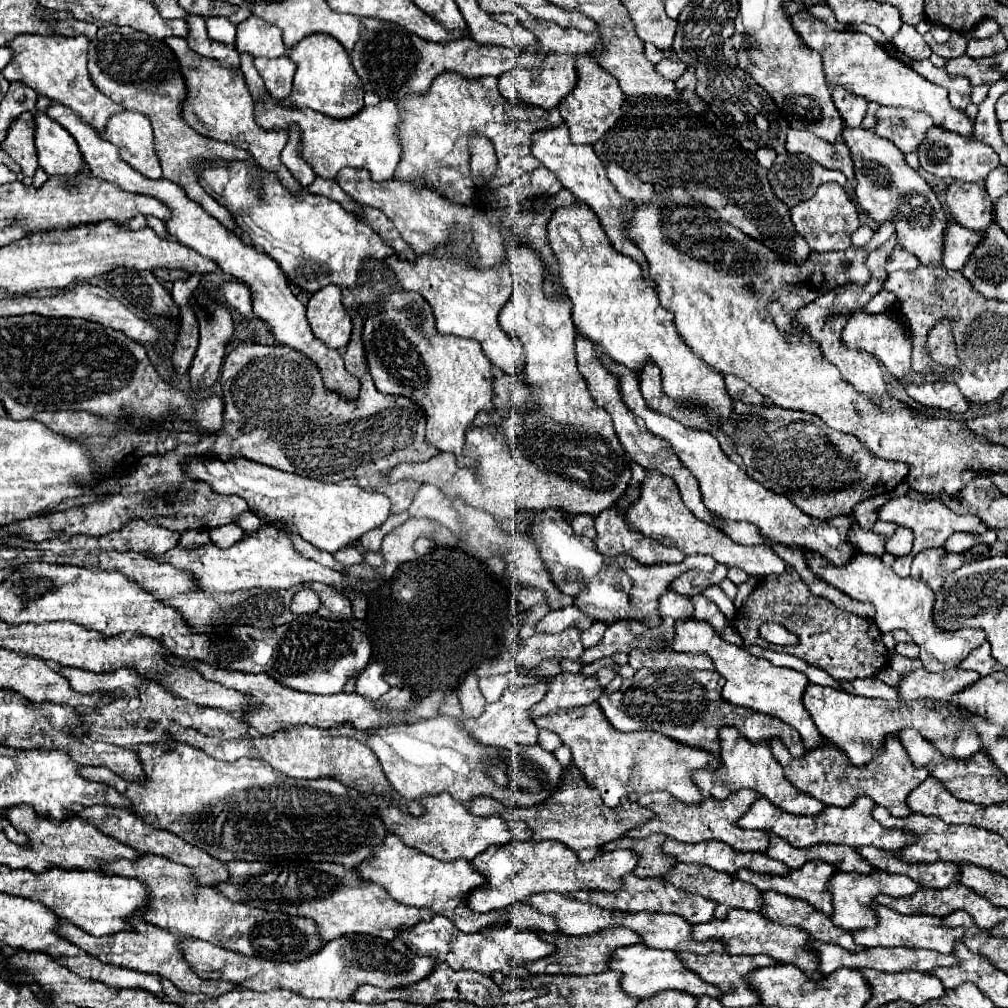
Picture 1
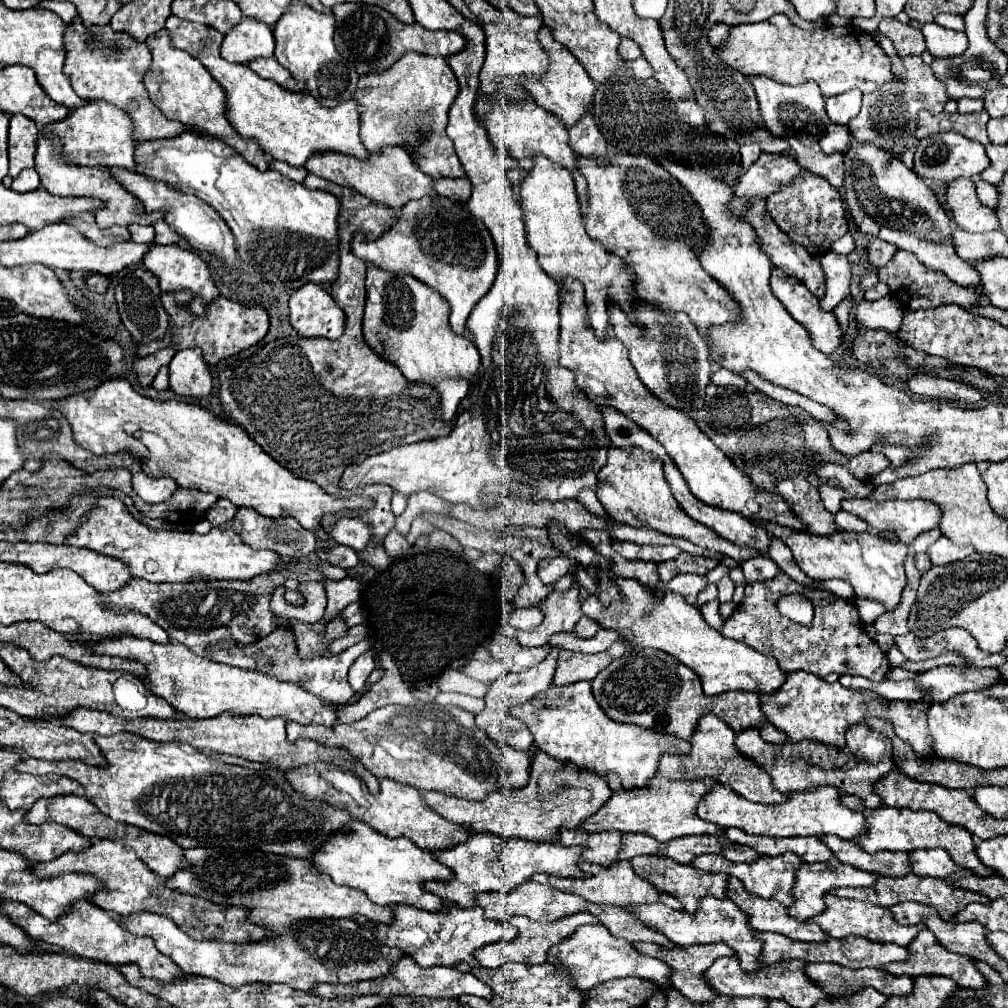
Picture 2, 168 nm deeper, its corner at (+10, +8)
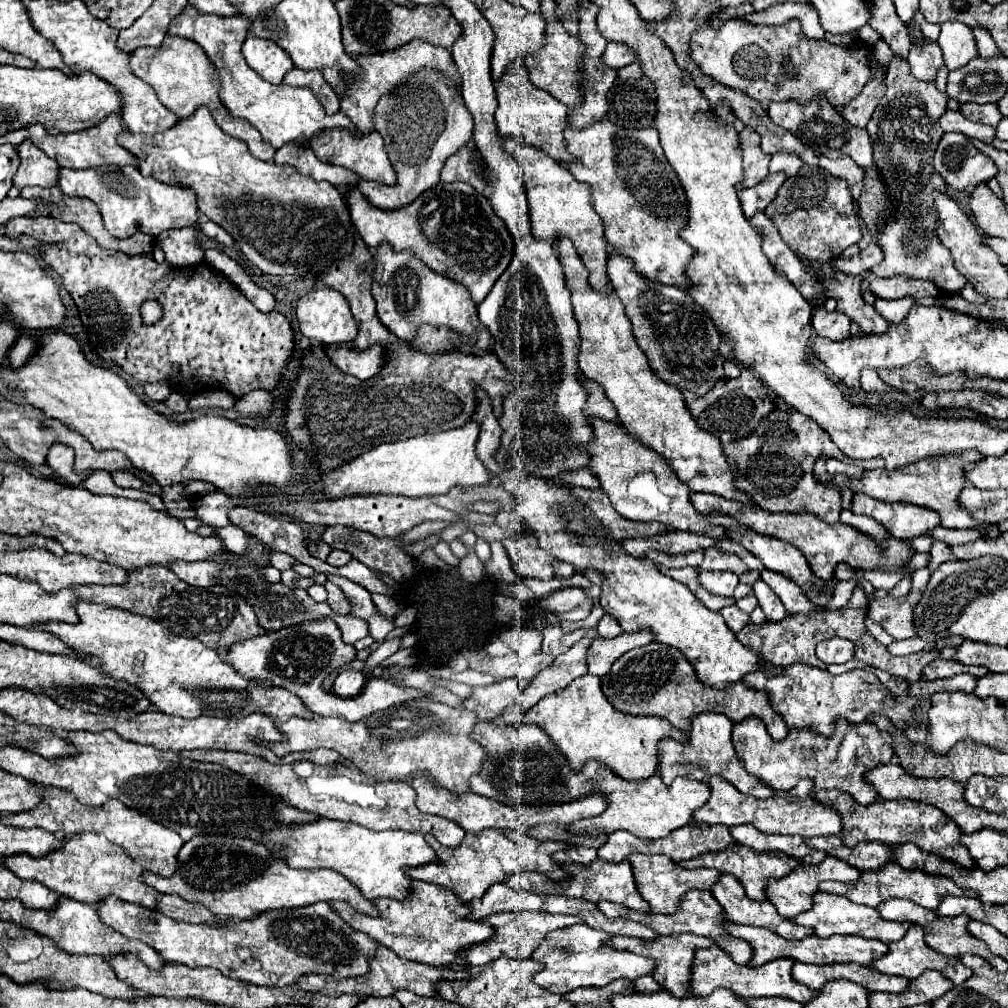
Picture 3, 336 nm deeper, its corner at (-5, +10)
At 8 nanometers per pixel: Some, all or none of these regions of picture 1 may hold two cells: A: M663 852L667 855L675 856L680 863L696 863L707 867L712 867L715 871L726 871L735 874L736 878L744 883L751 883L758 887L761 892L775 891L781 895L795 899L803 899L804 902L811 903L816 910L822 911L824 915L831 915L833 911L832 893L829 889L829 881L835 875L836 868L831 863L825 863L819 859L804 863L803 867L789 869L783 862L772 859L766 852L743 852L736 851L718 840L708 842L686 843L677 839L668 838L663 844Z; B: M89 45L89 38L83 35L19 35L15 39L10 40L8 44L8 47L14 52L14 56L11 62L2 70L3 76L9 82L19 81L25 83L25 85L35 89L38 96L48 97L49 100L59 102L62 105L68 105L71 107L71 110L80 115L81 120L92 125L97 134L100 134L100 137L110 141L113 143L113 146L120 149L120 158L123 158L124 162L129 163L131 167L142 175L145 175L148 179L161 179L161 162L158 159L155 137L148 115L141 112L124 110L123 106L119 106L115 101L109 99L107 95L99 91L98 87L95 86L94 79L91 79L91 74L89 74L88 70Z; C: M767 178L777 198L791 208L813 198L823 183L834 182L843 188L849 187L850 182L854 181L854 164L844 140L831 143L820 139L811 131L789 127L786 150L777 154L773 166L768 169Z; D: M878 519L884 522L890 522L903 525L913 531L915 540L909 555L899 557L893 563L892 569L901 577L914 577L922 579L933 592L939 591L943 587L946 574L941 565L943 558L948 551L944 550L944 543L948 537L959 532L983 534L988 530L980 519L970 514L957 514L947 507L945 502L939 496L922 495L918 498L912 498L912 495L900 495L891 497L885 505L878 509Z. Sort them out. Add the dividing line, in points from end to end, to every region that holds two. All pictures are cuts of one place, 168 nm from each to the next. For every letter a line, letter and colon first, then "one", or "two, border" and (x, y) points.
A: two, border (791, 871), (782, 875), (743, 868), (733, 873)
B: two, border (123, 110), (116, 112), (108, 119), (105, 130), (100, 134)
C: two, border (785, 150), (805, 153), (821, 165), (840, 170), (850, 181)
D: two, border (943, 546), (933, 546), (921, 550), (911, 561), (910, 575)

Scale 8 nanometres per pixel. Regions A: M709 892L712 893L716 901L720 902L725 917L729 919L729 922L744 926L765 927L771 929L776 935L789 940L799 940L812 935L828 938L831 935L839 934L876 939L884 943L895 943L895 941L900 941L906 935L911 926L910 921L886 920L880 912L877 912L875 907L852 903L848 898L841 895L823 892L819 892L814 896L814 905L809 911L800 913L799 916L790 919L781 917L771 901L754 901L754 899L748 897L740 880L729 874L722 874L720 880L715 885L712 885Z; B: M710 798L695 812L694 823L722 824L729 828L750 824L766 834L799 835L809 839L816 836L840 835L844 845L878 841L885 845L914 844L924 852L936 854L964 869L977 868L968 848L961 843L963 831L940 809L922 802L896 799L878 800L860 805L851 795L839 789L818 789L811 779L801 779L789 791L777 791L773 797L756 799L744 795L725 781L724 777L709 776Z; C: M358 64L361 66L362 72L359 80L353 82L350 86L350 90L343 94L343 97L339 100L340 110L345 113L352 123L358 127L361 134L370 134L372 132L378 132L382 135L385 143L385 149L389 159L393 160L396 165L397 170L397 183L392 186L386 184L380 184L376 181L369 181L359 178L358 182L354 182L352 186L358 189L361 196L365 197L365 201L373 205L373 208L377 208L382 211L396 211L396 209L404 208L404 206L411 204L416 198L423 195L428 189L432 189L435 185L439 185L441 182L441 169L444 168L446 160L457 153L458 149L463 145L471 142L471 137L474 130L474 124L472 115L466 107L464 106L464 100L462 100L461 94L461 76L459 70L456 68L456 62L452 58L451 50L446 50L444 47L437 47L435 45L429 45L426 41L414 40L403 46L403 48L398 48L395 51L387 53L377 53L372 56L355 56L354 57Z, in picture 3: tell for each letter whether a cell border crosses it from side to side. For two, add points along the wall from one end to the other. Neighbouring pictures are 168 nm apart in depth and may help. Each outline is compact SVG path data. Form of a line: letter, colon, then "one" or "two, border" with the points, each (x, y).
A: two, border (793, 918), (800, 925), (810, 926), (815, 934)
B: two, border (815, 788), (812, 794), (821, 802), (831, 804), (839, 813), (843, 824), (840, 835)
C: two, border (460, 90), (447, 84), (437, 71), (419, 71), (387, 94), (374, 107), (376, 131)

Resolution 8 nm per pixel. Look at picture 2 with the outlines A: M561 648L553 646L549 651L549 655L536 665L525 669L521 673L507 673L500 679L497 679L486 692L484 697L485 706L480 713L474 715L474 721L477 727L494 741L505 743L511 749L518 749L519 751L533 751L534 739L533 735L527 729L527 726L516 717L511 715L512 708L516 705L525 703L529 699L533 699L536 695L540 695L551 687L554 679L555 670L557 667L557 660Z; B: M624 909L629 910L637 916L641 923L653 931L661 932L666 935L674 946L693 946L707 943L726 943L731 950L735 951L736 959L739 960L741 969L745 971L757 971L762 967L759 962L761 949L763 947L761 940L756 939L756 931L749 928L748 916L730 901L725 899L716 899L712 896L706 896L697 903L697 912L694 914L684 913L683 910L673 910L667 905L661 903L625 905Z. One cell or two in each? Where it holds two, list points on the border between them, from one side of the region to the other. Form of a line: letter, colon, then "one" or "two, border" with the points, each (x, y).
A: one
B: one

